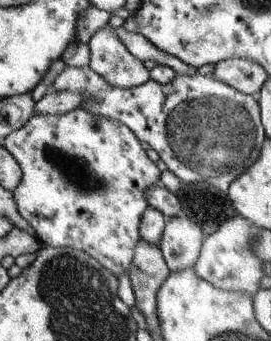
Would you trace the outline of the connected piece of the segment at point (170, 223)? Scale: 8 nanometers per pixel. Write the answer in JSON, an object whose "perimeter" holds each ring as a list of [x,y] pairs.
{"perimeter":[[[182,214],[166,221],[157,246],[170,272],[193,267],[203,237],[198,225]]]}

